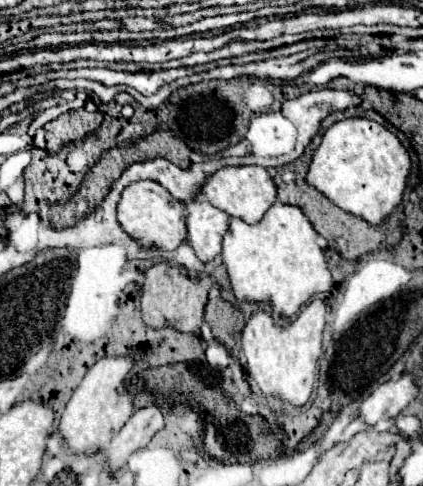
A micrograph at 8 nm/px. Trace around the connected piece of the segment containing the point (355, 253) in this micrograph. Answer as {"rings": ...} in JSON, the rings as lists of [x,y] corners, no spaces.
{"rings":[[[319,131],[319,133],[313,137],[313,141],[311,141],[309,147],[305,149],[303,157],[299,159],[301,163],[295,163],[295,167],[297,167],[297,177],[295,177],[295,181],[293,181],[293,187],[285,187],[285,183],[277,183],[277,199],[279,199],[281,203],[301,207],[301,211],[303,211],[303,213],[307,215],[307,219],[313,223],[315,231],[317,231],[319,235],[323,235],[323,237],[327,239],[329,247],[337,249],[343,259],[359,259],[359,257],[363,257],[363,255],[367,255],[367,253],[371,253],[371,251],[375,251],[375,249],[385,249],[385,247],[389,247],[389,245],[391,245],[391,247],[397,245],[397,243],[401,241],[401,227],[389,227],[389,223],[383,223],[383,225],[377,225],[377,227],[375,227],[375,225],[369,225],[367,221],[363,221],[363,219],[359,219],[359,217],[353,217],[353,215],[341,211],[341,209],[335,207],[329,199],[325,199],[315,187],[309,187],[309,185],[307,185],[307,181],[305,181],[305,173],[307,173],[307,171],[305,171],[305,169],[307,169],[307,165],[309,165],[309,161],[311,161],[313,151],[319,147],[321,135],[323,135],[323,131]]]}

